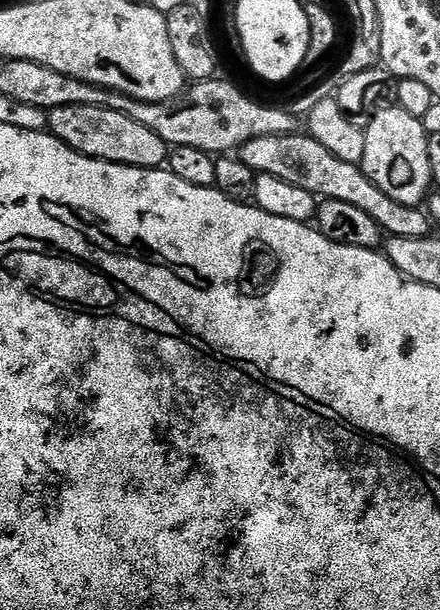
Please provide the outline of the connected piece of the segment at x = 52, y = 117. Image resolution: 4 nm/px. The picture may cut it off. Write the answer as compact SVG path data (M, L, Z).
M75 105L58 107L48 113L48 129L53 137L66 143L74 151L99 161L109 161L115 165L132 165L135 169L158 169L167 162L170 146L154 131L134 123L130 115L110 111L106 107Z

